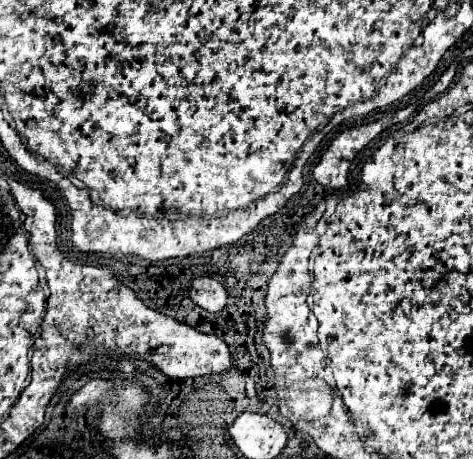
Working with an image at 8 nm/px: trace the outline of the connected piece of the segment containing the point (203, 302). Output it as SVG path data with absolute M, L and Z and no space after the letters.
M196 278L190 288L190 298L206 312L222 312L228 306L226 288L212 278Z

